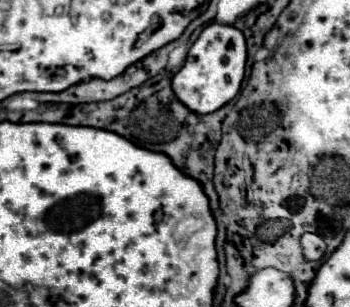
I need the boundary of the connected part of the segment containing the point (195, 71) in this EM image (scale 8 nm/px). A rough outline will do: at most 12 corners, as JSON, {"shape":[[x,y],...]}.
{"shape":[[211,23],[173,75],[193,113],[239,93],[247,47],[231,25]]}

